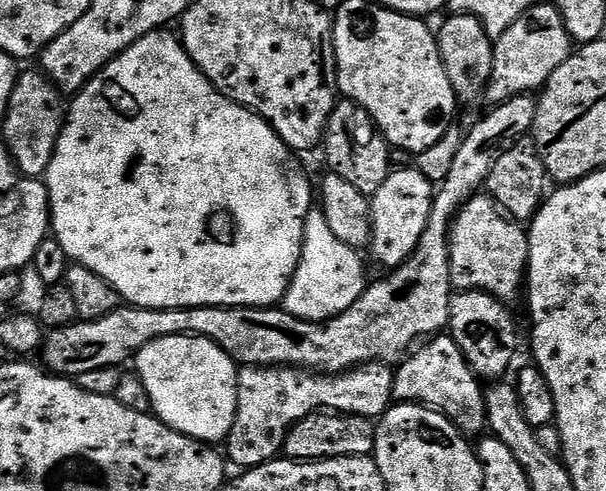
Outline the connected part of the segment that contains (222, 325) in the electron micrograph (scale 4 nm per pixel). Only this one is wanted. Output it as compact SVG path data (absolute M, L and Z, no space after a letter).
M526 94L505 100L502 104L492 105L490 112L468 133L464 133L459 154L455 154L455 162L451 162L451 170L447 170L447 178L436 185L433 193L431 214L427 218L427 230L423 230L423 238L419 238L419 246L399 267L392 269L382 280L368 285L364 294L343 314L330 320L300 320L287 314L284 307L272 308L220 308L219 306L199 306L198 308L139 308L122 306L98 320L70 324L68 328L55 328L46 335L43 341L45 352L44 367L52 375L75 378L79 374L87 374L87 370L103 370L124 365L124 360L132 361L137 351L147 342L155 342L168 336L202 336L215 342L232 360L241 366L288 366L303 368L310 372L332 374L347 372L350 368L358 368L361 364L378 362L396 365L405 359L407 353L418 342L444 333L449 326L449 307L455 295L455 289L449 273L449 232L453 229L453 219L459 215L461 208L472 196L478 195L485 188L485 180L491 174L491 166L499 162L502 152L510 144L528 137L533 130L537 102L532 95Z

